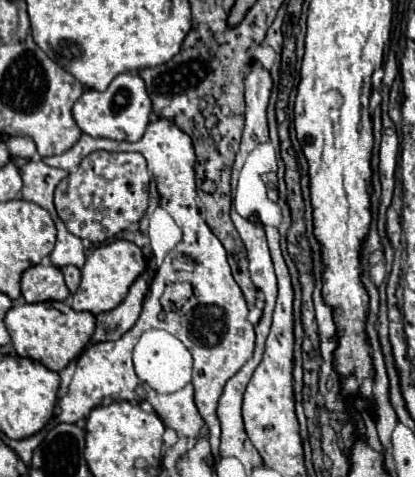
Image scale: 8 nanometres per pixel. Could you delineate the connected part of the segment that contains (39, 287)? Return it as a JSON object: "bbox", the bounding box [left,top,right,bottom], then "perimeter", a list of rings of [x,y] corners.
{"bbox":[20,266,68,302],"perimeter":[[[30,266],[20,280],[22,298],[26,302],[48,302],[48,300],[66,300],[68,288],[64,276],[56,266]]]}

